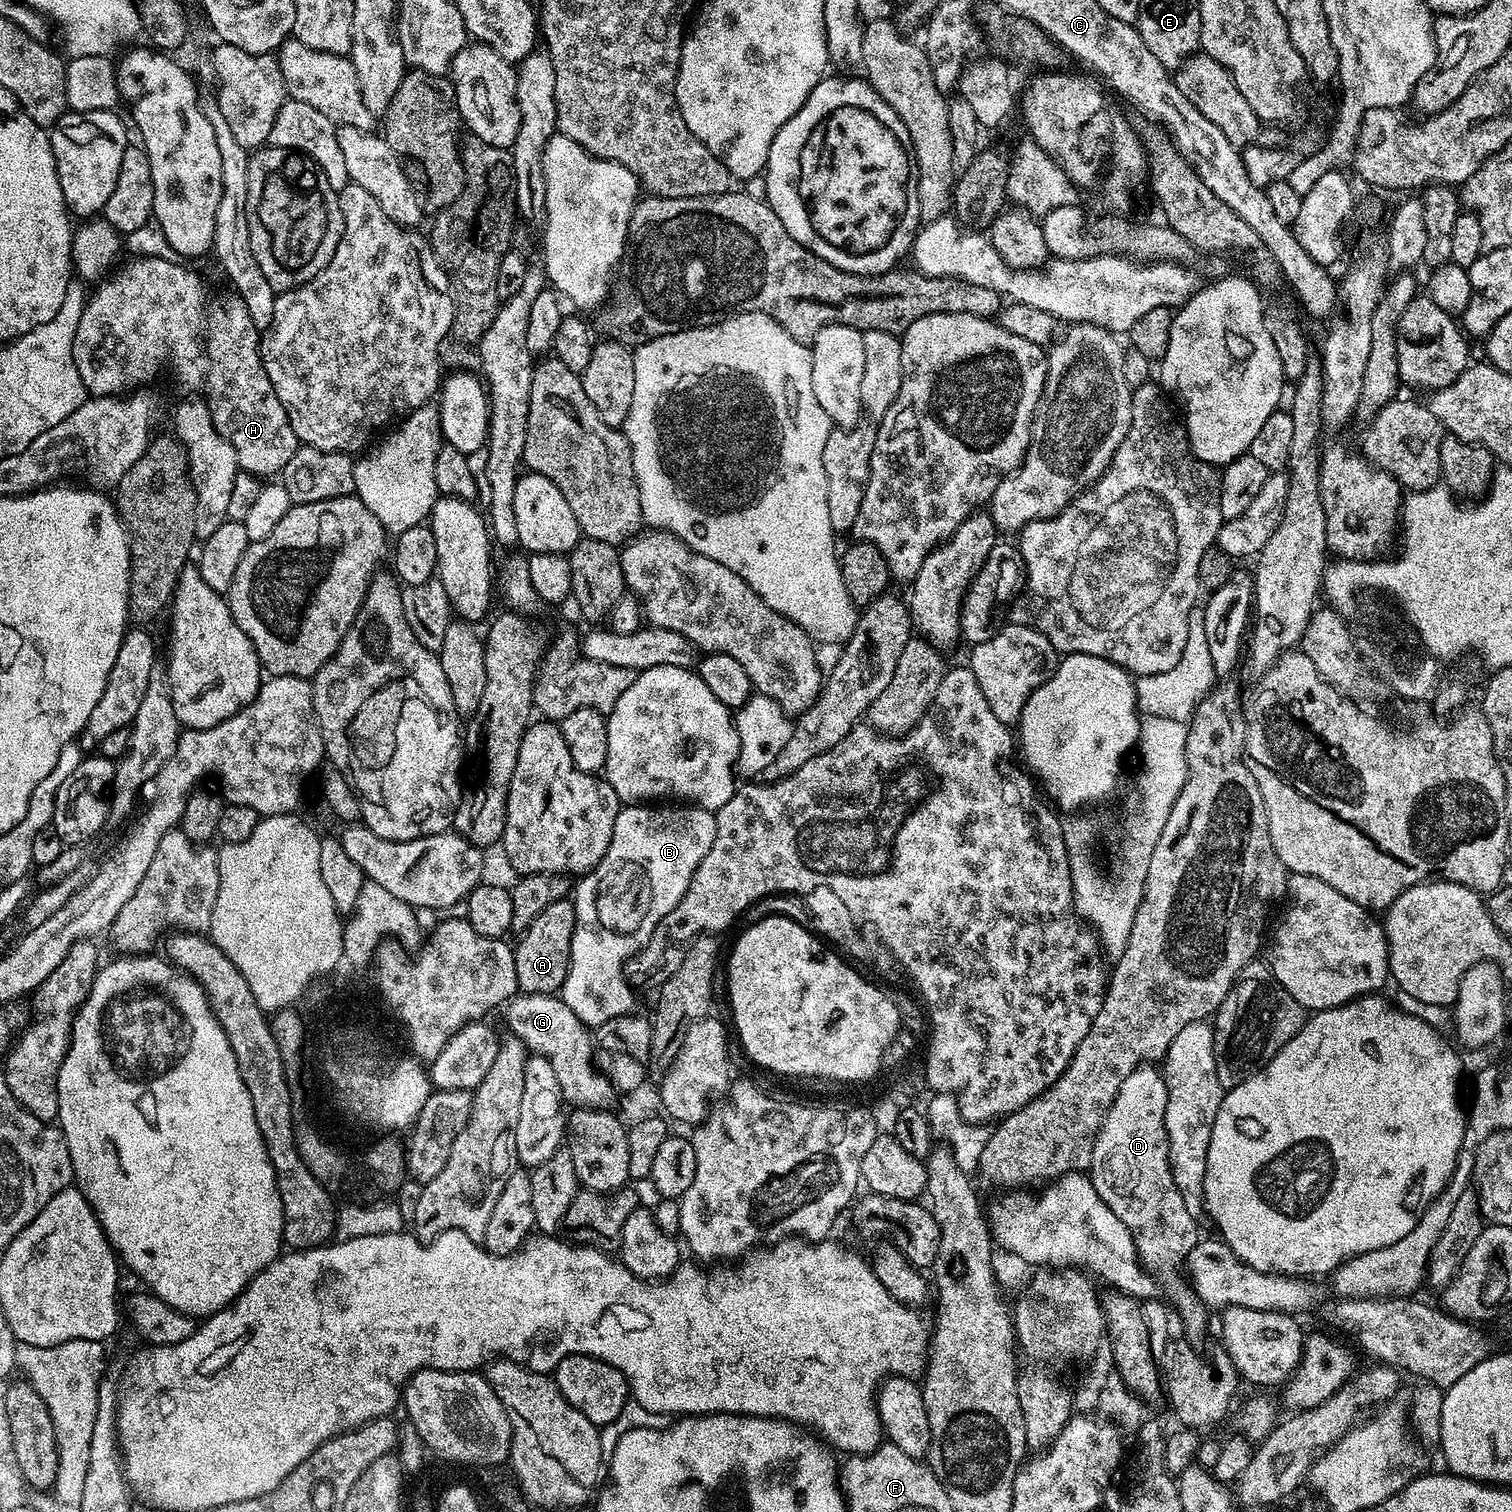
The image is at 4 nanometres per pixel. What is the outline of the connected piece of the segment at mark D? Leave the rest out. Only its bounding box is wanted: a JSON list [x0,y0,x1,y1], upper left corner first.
[1090,1066,1201,1265]

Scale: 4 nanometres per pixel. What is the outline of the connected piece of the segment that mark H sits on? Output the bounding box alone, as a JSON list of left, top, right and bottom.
[92,254,301,478]

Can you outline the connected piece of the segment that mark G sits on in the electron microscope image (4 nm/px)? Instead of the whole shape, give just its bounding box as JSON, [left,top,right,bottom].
[503,992,618,1110]

